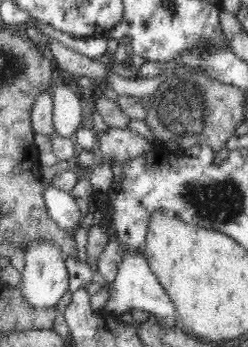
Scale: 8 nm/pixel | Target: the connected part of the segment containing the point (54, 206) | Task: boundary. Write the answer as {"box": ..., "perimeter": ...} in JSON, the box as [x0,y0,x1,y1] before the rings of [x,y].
{"box":[43,184,82,233],"perimeter":[[[50,184],[45,187],[43,199],[52,220],[69,233],[76,232],[78,225],[80,226],[80,221],[82,221],[82,215],[80,214],[80,207],[71,193],[64,192]]]}

